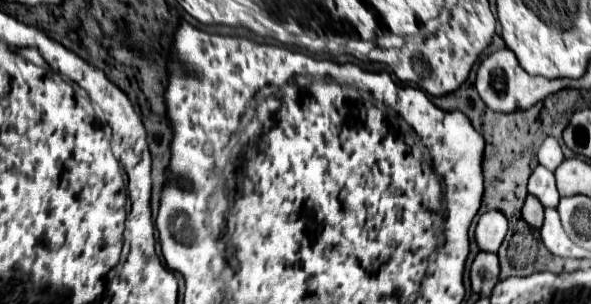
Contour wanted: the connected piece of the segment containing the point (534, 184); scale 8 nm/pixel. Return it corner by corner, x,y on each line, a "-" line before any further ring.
537,165
529,177
529,185
527,185
527,191
531,195
535,195
543,207
557,207
559,203
559,193
557,193
557,187
555,187
555,177
549,169

